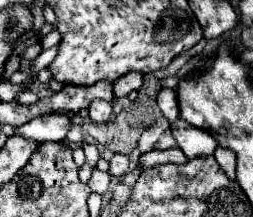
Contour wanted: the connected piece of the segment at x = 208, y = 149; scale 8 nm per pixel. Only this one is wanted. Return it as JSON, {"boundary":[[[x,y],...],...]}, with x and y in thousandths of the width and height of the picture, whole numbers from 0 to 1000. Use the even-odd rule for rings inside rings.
{"boundary":[[[696,548],[680,567],[680,613],[688,613],[704,677],[727,696],[743,733],[783,724],[783,714],[846,714],[862,677],[854,641],[822,604],[743,576],[727,548]]]}

